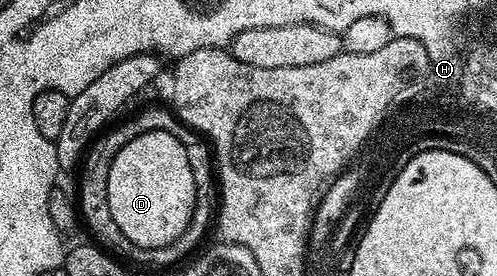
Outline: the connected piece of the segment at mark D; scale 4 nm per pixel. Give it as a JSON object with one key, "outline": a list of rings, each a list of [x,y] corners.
{"outline":[[[166,131],[135,134],[114,155],[108,168],[106,191],[110,215],[114,215],[114,223],[118,223],[130,243],[143,249],[174,243],[186,231],[196,206],[194,171],[190,171],[183,140]]]}

